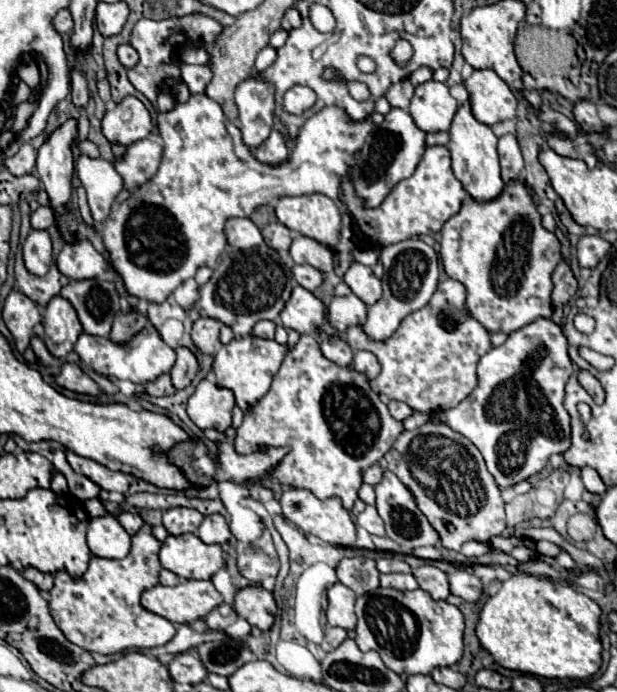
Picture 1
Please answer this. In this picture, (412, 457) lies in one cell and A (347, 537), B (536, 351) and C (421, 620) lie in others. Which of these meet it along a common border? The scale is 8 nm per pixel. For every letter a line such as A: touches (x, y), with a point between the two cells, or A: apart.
A: apart
B: touches (464, 437)
C: apart

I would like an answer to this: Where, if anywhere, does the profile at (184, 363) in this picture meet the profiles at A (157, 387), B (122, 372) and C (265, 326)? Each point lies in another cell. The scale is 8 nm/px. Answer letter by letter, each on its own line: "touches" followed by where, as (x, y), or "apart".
A: touches (171, 381)
B: touches (174, 360)
C: apart

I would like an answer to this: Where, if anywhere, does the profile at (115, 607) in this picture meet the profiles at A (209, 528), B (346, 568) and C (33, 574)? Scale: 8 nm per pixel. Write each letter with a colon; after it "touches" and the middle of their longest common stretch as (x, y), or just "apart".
A: apart
B: apart
C: touches (53, 582)

